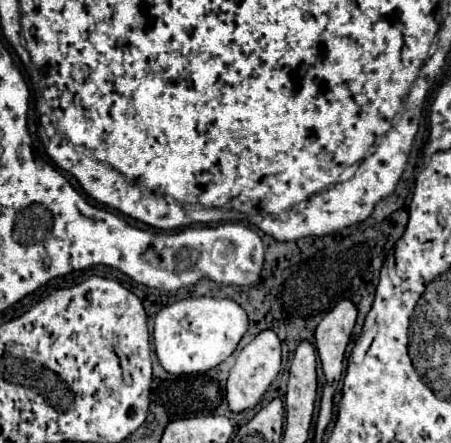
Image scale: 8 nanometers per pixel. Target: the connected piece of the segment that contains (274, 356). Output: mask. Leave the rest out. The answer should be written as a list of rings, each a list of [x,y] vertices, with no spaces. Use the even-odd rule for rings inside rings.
[[[261,331],[249,345],[241,349],[233,369],[229,371],[229,379],[225,387],[229,409],[235,413],[241,413],[249,407],[255,407],[261,401],[263,393],[273,383],[273,379],[277,377],[279,369],[281,369],[281,341],[273,331]]]

